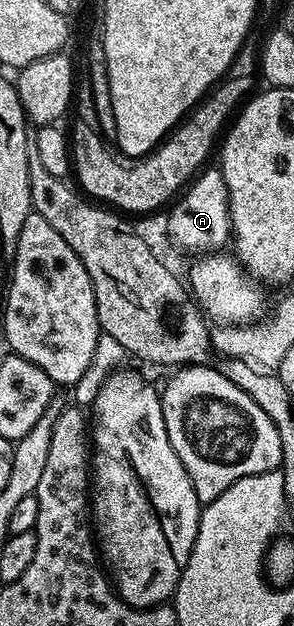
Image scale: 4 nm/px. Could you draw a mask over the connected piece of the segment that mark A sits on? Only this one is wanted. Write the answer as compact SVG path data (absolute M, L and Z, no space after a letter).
M217 168L206 170L204 169L182 191L181 197L170 207L170 210L172 209L171 215L167 218L167 230L171 233L172 240L181 249L188 250L191 256L202 256L222 251L226 247L223 245L226 242L228 245L231 238L229 192L225 188L225 178Z

